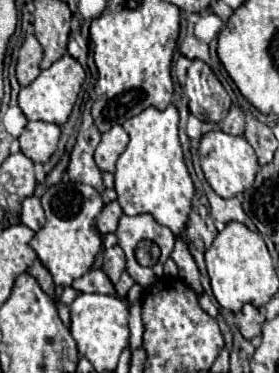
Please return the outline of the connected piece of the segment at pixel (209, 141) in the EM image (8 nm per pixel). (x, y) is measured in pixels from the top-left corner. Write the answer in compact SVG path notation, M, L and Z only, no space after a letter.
M222 130L204 134L200 140L200 146L198 146L198 154L200 154L200 166L204 170L208 184L222 198L234 198L234 196L240 196L244 190L248 190L254 184L256 172L260 168L256 154L254 154L252 146L246 142L246 138L232 136Z

